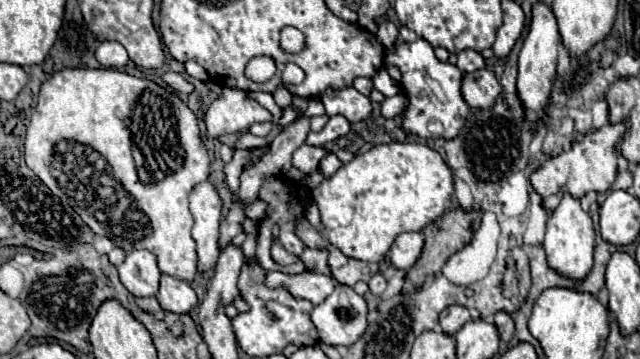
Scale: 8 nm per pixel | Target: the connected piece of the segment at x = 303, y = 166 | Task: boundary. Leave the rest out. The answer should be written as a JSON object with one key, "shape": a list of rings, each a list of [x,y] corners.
{"shape":[[[302,144],[302,148],[298,148],[292,156],[292,166],[302,170],[302,172],[312,172],[318,168],[322,156],[326,154],[324,148],[316,148],[316,146],[308,146],[308,144]]]}

